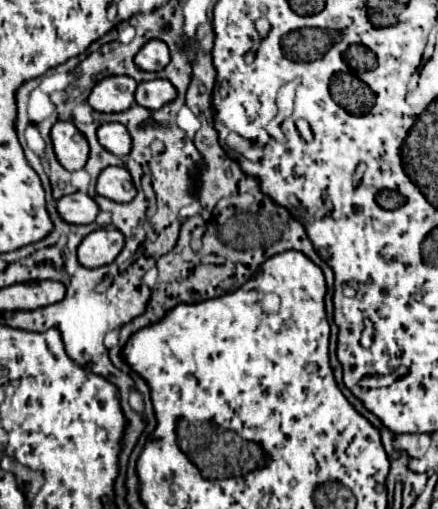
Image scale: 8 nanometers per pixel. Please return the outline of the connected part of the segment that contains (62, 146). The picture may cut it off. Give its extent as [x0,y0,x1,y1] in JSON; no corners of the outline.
[50,122,90,172]

